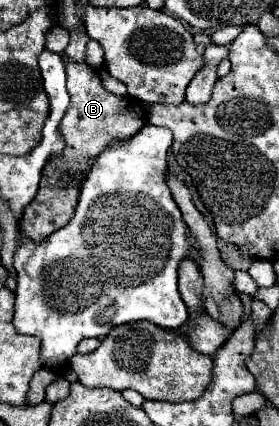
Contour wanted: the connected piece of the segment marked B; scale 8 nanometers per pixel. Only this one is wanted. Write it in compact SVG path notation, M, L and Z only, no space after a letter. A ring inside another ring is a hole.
M52 28L46 34L46 48L60 54L66 60L66 80L68 80L68 94L70 94L70 106L68 112L62 118L60 132L66 140L66 148L60 156L52 158L48 166L42 172L40 190L36 198L24 208L22 220L20 220L20 234L42 242L52 232L56 232L60 226L66 226L70 216L74 214L76 200L80 194L80 182L84 180L86 172L92 166L92 158L96 158L112 140L116 138L130 138L134 136L146 122L146 110L140 106L138 100L132 98L120 98L110 94L104 86L100 76L94 68L88 64L72 62L64 56L64 48L68 46L68 30L66 28Z

